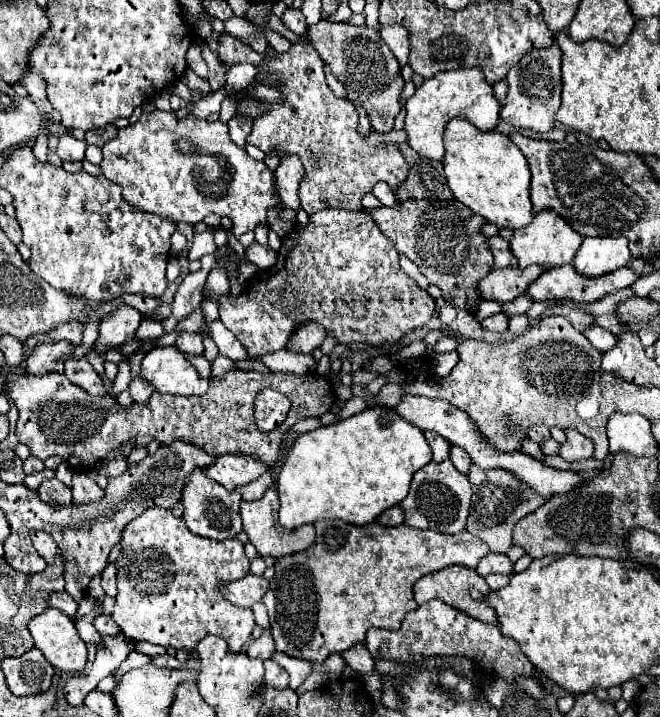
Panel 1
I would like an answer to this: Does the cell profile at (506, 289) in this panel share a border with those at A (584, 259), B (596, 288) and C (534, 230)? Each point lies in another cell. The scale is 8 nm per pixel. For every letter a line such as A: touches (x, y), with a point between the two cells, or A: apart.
A: apart
B: touches (535, 280)
C: touches (533, 265)

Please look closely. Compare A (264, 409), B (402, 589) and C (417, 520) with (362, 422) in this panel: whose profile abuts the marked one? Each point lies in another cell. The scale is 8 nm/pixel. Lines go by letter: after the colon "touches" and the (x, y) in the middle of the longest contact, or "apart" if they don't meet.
A: apart
B: touches (345, 521)
C: touches (411, 480)

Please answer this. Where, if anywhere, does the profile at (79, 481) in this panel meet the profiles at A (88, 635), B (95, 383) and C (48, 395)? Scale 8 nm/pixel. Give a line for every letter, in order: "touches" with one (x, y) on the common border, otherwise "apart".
A: apart
B: apart
C: touches (81, 472)

